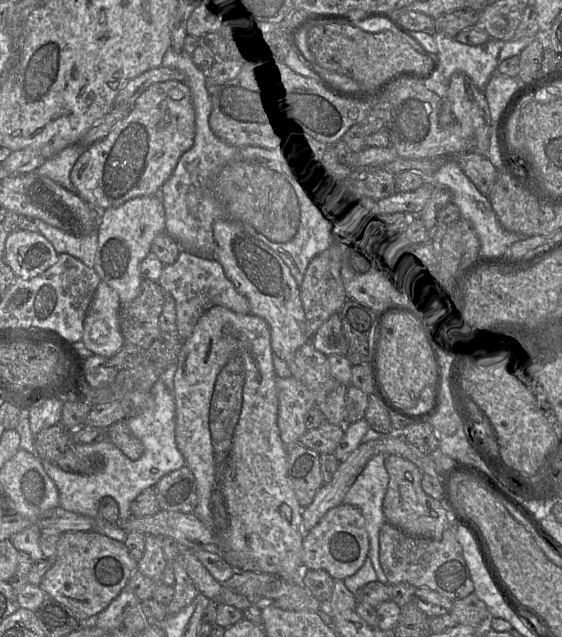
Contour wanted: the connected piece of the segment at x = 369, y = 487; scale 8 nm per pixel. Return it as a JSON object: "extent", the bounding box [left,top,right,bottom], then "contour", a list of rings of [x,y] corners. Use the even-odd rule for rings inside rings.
{"extent":[343,454,389,583],"contour":[[[385,454],[373,456],[343,499],[343,503],[359,508],[365,518],[370,544],[368,557],[381,583],[388,583],[379,560],[379,531],[386,522],[383,500],[389,483],[389,475],[384,466],[385,458]]]}

